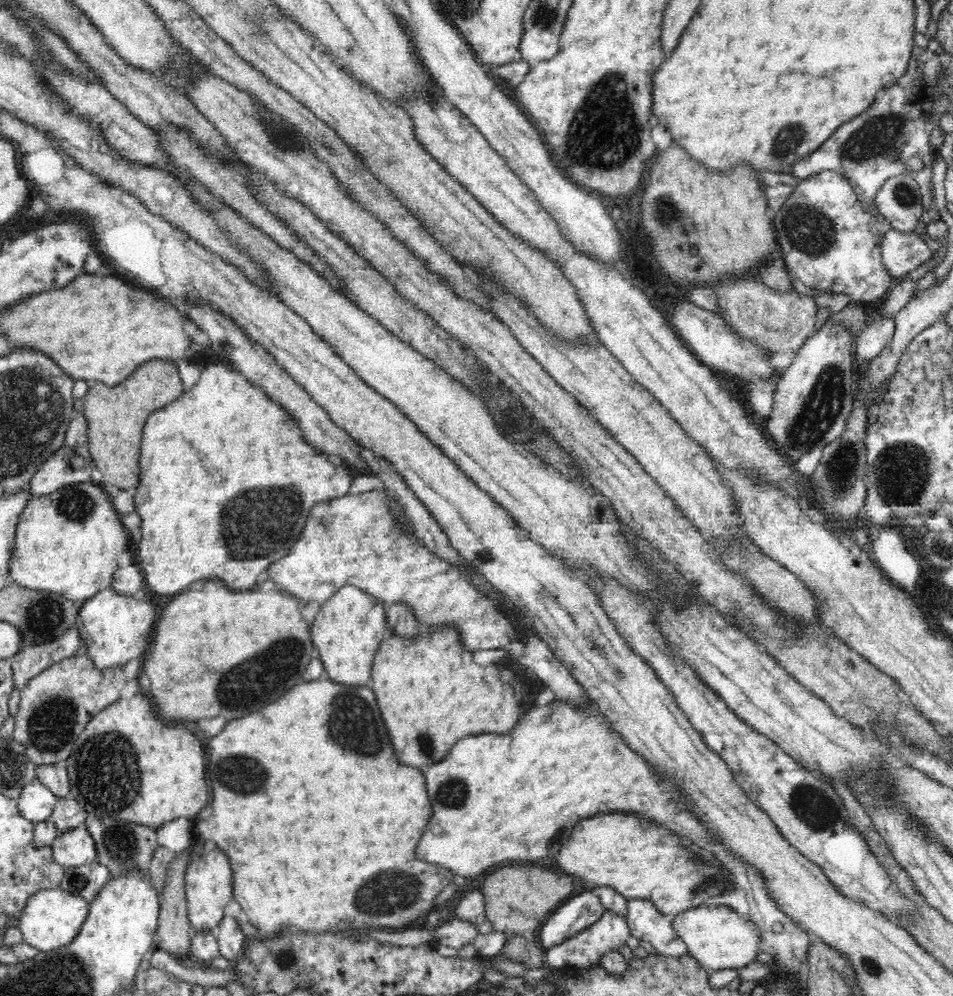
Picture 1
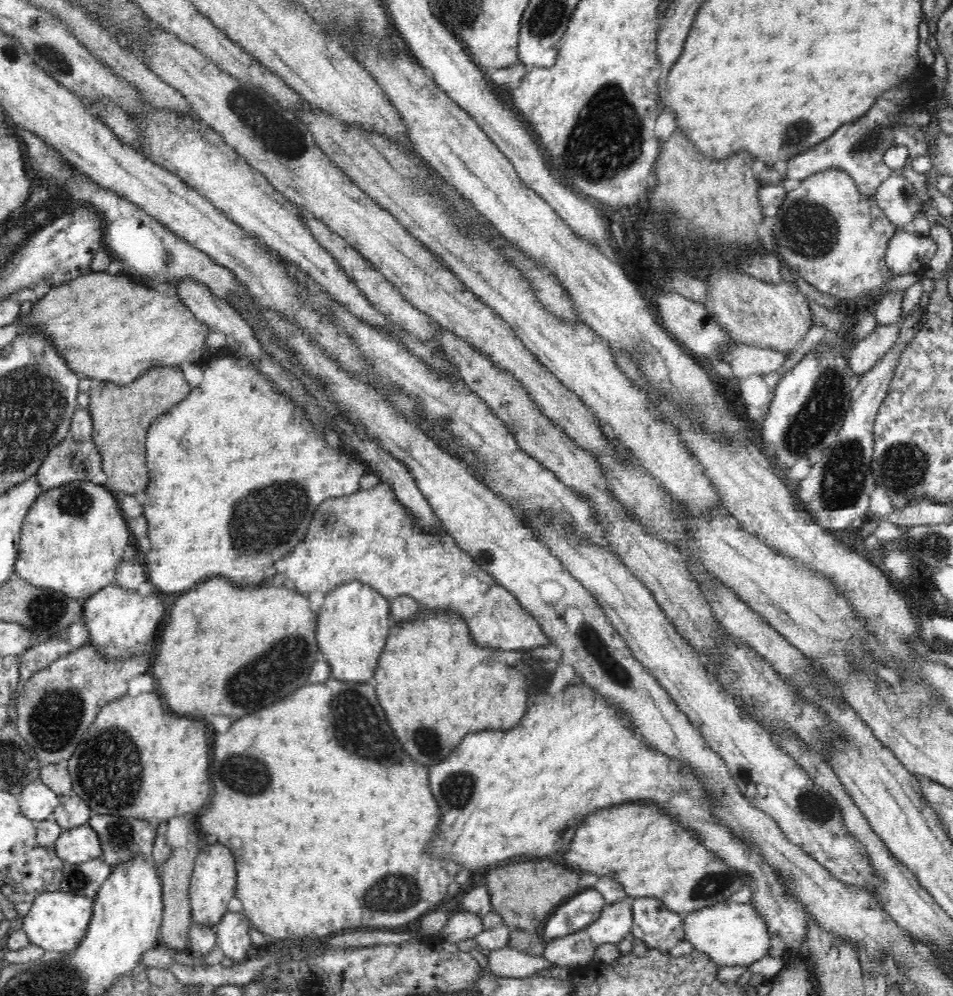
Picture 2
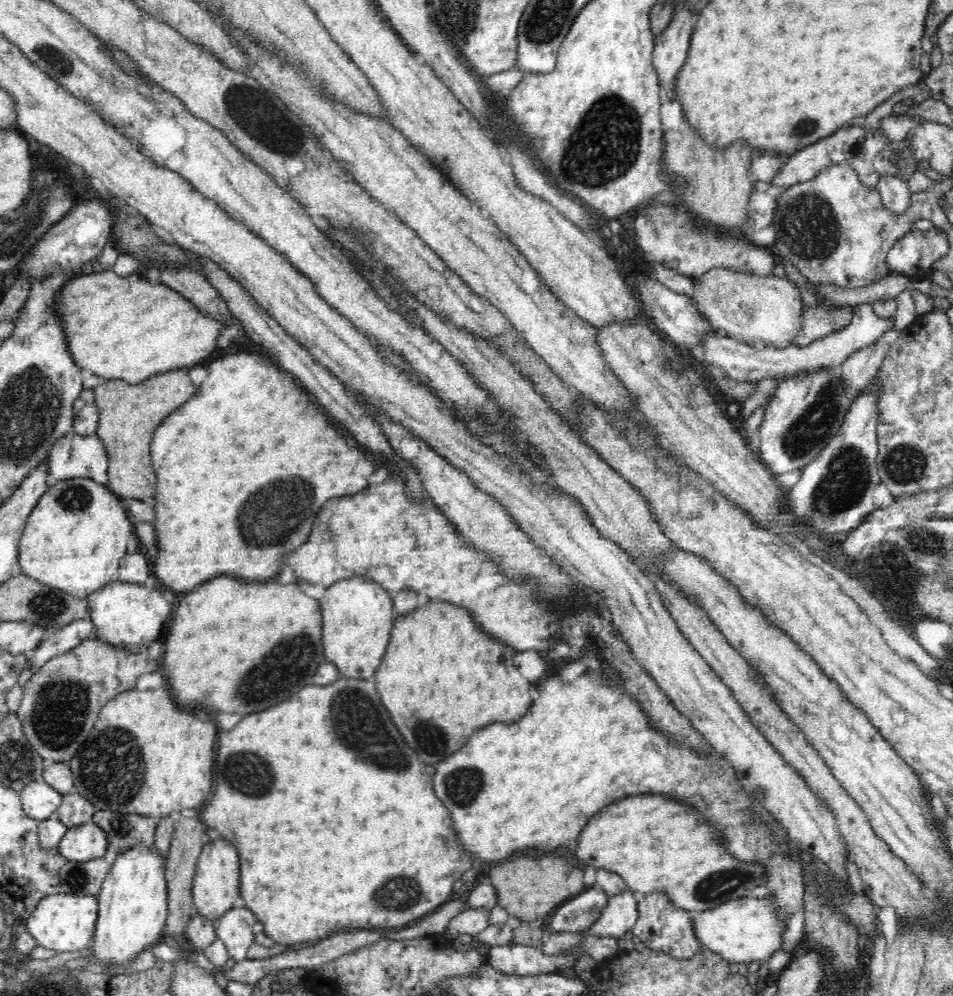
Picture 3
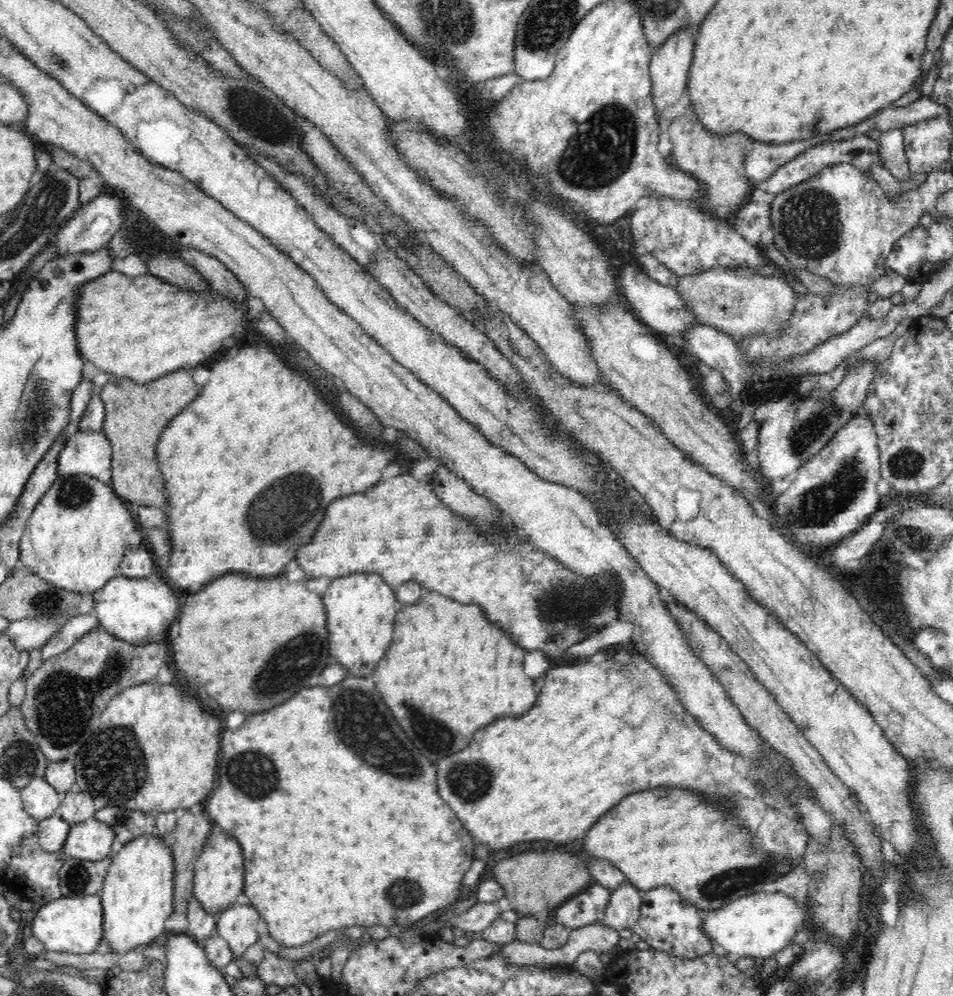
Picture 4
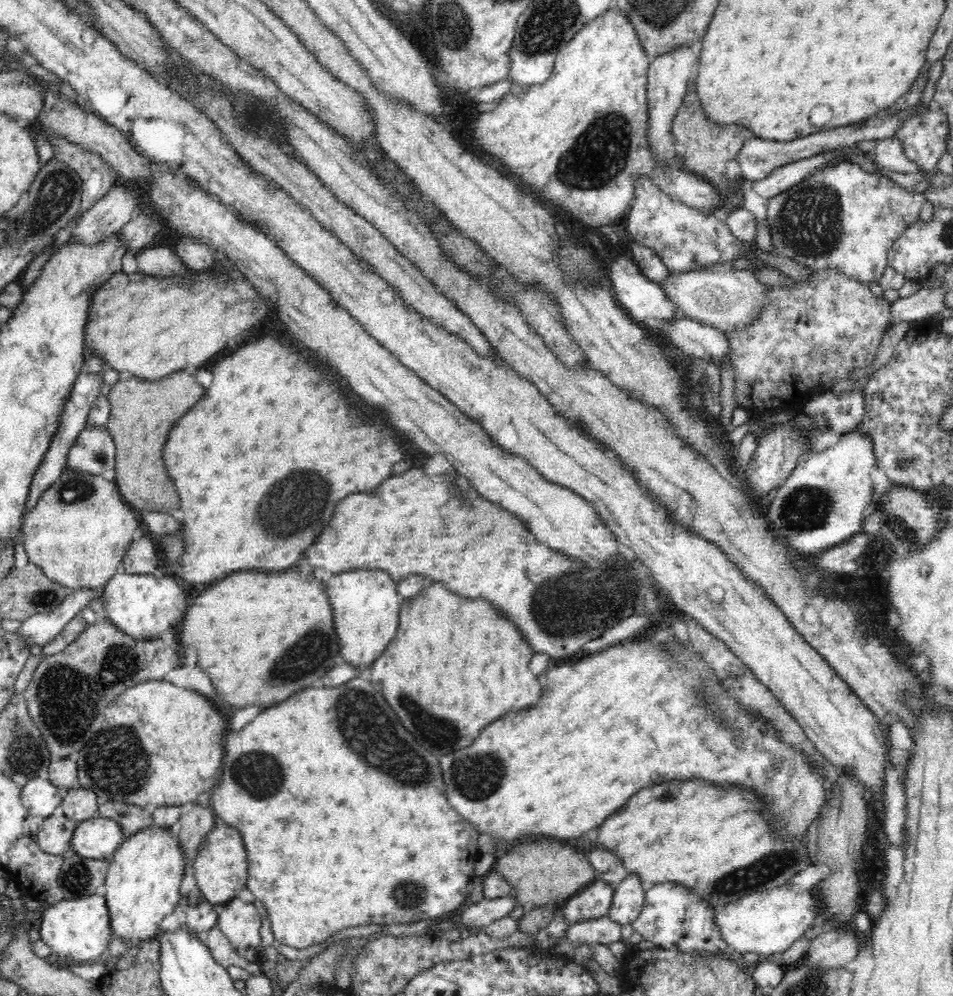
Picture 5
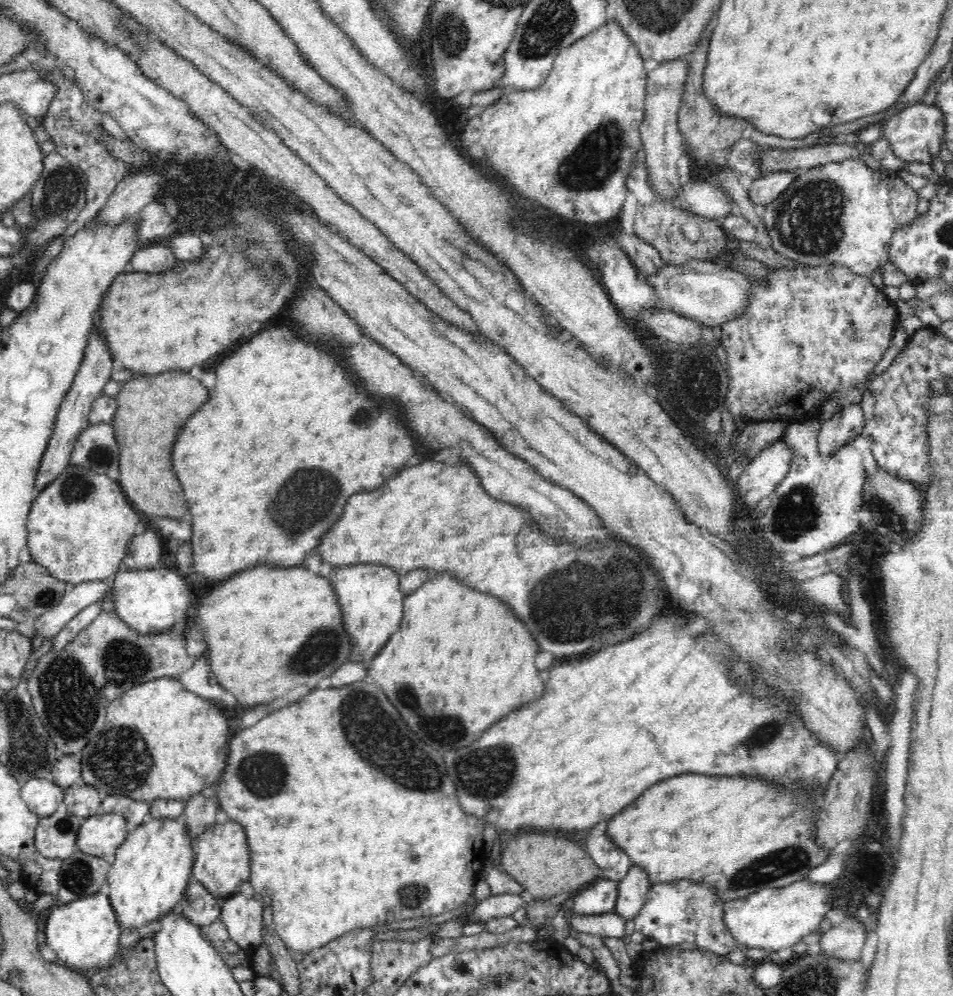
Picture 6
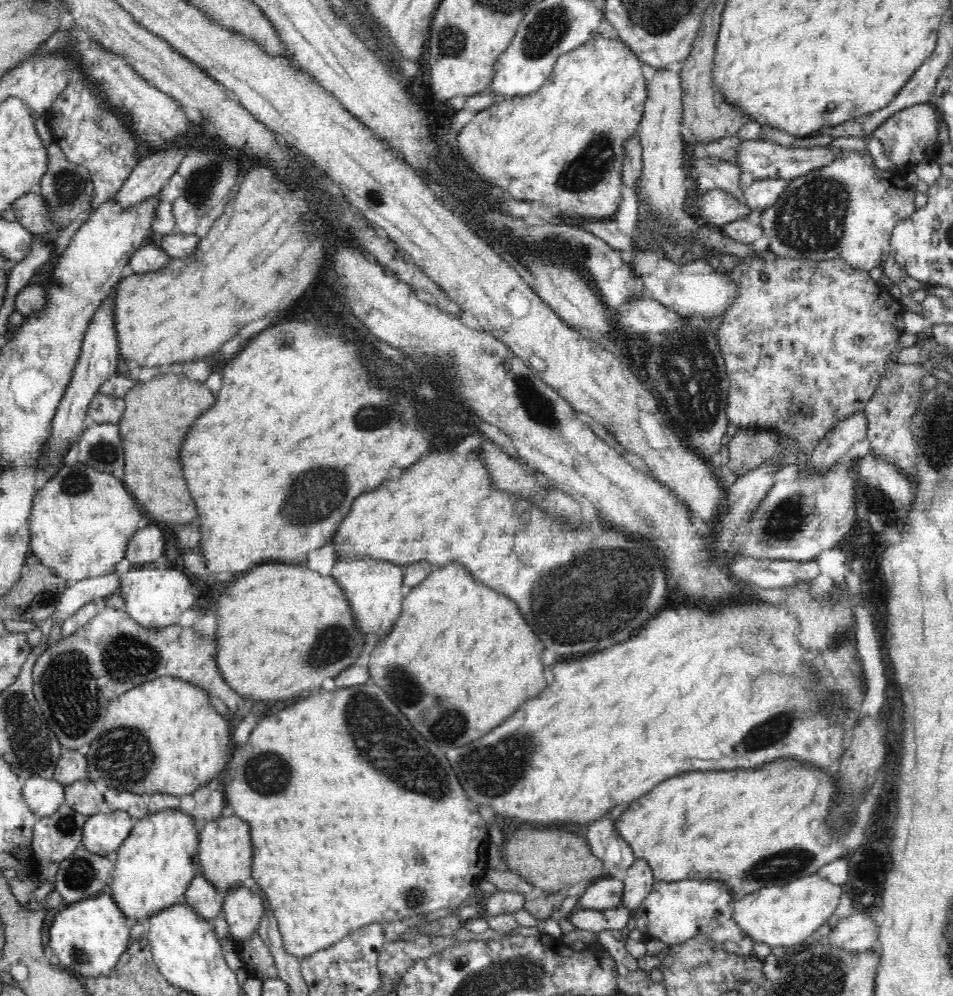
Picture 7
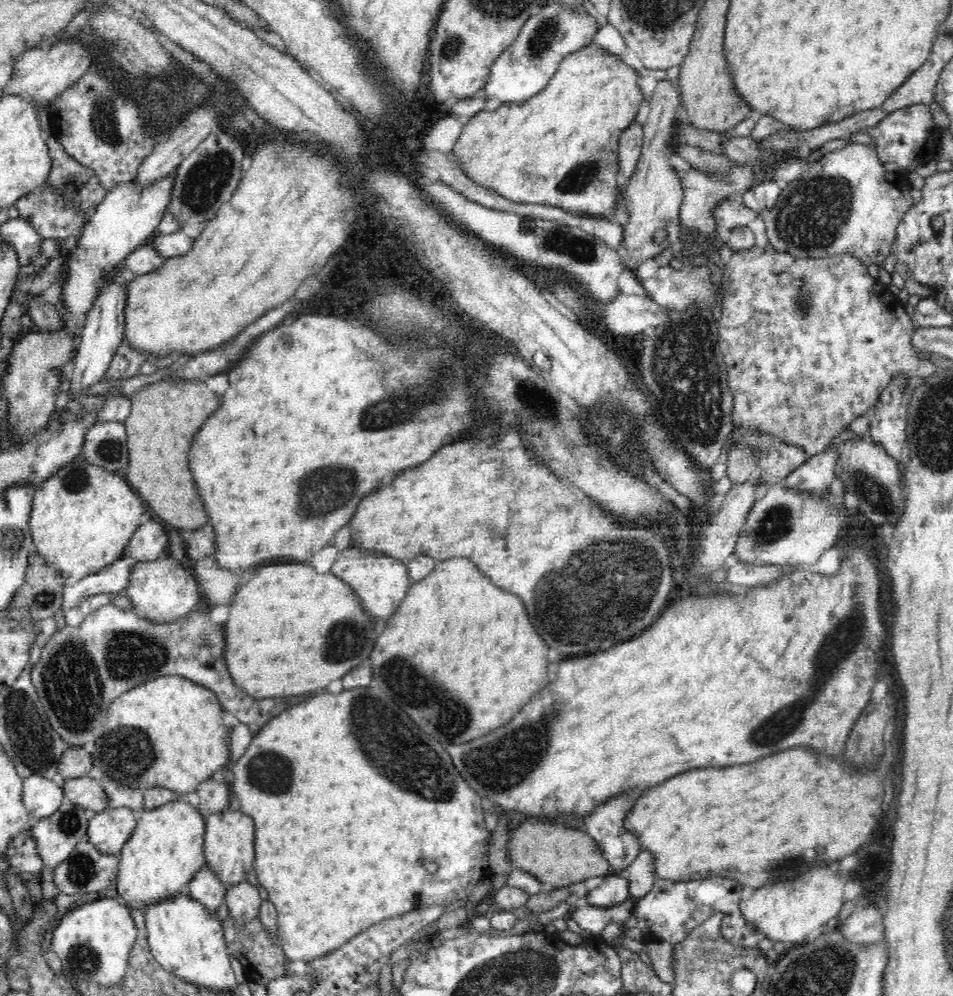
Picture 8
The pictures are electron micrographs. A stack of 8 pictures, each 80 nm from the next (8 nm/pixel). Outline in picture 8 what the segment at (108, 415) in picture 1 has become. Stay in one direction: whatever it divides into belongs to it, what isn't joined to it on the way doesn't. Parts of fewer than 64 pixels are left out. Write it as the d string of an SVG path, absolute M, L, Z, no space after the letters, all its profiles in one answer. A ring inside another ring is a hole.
M167 378L153 384L144 384L136 395L130 397L130 400L132 401L132 410L130 416L124 420L126 433L128 433L128 452L130 461L130 470L128 470L125 475L127 482L131 485L133 490L148 503L150 509L152 509L160 519L163 519L168 523L168 526L179 530L194 531L198 530L198 528L202 528L204 524L210 524L210 516L208 512L206 512L206 504L204 504L204 500L202 500L202 496L200 496L200 492L198 492L198 486L196 486L194 478L192 478L192 470L190 470L190 460L188 460L188 456L190 456L190 448L192 448L192 444L194 444L194 436L200 432L200 428L204 426L204 422L206 422L210 416L214 416L214 412L220 408L220 404L222 404L222 402L220 402L221 398L208 388L206 382L200 381L199 379L190 382L189 380L173 380L173 378Z

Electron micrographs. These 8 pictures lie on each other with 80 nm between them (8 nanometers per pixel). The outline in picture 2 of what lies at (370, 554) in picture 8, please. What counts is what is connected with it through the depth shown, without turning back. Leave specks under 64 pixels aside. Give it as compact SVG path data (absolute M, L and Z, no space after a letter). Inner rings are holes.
M358 579L340 583L324 595L316 640L324 660L332 667L332 677L348 682L373 682L392 625L414 618L420 612L418 599L410 594L390 599Z

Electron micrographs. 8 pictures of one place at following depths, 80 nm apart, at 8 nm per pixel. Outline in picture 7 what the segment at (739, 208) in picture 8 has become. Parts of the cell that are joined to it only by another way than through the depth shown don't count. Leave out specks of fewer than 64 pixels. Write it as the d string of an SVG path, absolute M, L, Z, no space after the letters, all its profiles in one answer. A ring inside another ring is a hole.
M720 189L708 190L697 199L697 214L705 223L718 228L732 222L748 220L752 209L744 202Z

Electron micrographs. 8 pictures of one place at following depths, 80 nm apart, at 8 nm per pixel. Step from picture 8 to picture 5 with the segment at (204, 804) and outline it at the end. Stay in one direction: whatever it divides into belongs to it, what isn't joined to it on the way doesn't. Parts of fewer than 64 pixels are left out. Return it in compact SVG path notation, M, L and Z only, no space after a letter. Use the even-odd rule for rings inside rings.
M196 800L185 808L183 815L176 822L182 849L186 851L186 864L196 858L200 844L215 827L216 817L210 804L204 806Z

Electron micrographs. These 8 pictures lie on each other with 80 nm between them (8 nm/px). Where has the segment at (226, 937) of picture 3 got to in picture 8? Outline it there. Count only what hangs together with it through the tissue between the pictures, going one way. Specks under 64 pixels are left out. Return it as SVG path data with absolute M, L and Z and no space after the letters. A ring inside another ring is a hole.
M243 880L227 888L225 900L230 915L238 921L247 921L259 914L262 896L264 894L259 886Z

